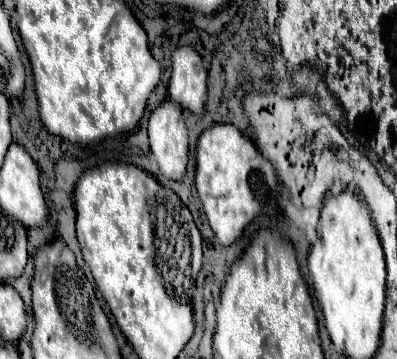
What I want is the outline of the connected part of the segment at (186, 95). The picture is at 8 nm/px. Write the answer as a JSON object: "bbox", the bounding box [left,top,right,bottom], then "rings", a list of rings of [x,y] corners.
{"bbox":[168,46,206,114],"rings":[[[192,46],[172,52],[172,78],[168,86],[168,100],[192,114],[204,112],[206,102],[206,70],[202,58]]]}

